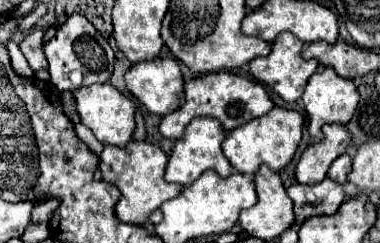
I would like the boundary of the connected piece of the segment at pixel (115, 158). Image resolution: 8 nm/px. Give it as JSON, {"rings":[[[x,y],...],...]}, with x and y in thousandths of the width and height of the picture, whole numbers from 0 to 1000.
{"rings":[[[337,584],[332,609],[305,609],[305,601],[274,601],[263,634],[263,708],[279,749],[295,749],[316,774],[321,815],[305,840],[305,889],[321,914],[347,914],[347,922],[389,922],[395,881],[421,856],[426,831],[468,807],[484,765],[474,757],[442,757],[432,741],[432,700],[437,700],[442,642],[432,634],[426,609],[389,593],[389,584]]]}

